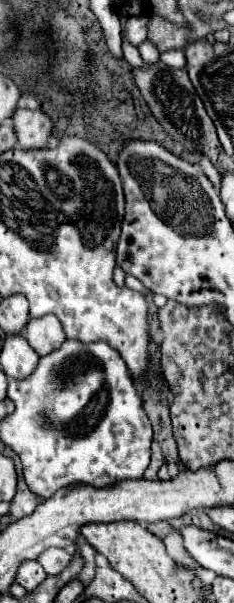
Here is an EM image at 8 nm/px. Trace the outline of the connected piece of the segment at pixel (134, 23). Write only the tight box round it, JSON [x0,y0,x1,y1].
[123,16,149,46]

